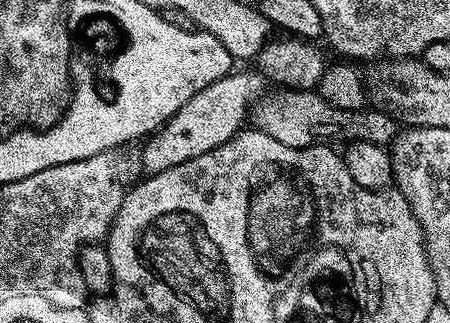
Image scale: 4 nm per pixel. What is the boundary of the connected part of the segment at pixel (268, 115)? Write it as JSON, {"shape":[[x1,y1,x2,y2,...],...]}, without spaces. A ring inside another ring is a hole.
{"shape":[[272,90,261,96,252,105,250,124,255,131,270,134,274,142,282,142,282,146,294,146,295,148,309,148,315,144,336,146,339,145,339,140,391,145,398,135,397,121,383,110,372,111,376,112,338,110,338,106,330,106,330,102,320,97,319,91,316,90,307,92]]}

